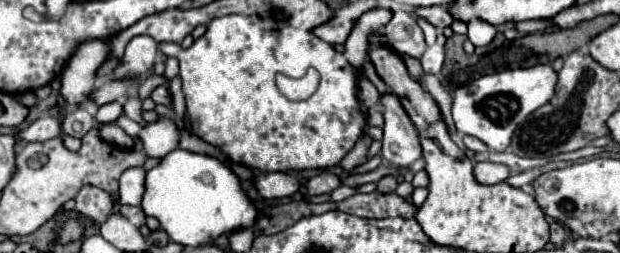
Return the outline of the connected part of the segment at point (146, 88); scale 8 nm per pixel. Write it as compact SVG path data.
M157 74L149 76L149 78L141 84L141 88L139 88L139 98L145 100L147 96L151 96L151 92L153 92L157 86L169 86L169 80L167 80L165 76L157 76Z

